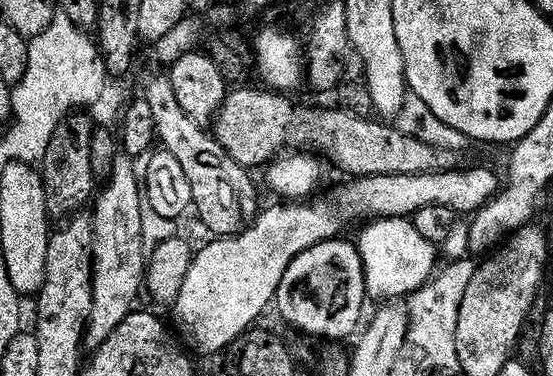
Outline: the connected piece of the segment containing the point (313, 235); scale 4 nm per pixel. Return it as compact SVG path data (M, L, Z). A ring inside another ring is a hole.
M458 167L450 173L432 173L431 175L375 175L359 177L348 182L341 189L337 201L317 201L312 203L277 203L262 212L253 223L252 229L246 229L238 237L223 237L210 240L211 243L199 249L193 257L191 270L179 291L179 298L171 307L172 324L186 345L196 356L221 354L237 338L248 333L251 326L261 317L265 308L274 304L277 288L287 271L287 267L303 251L321 241L330 240L341 229L344 221L361 221L366 219L384 219L386 217L403 217L411 219L423 207L451 207L458 215L474 215L487 204L499 190L497 177L489 169L464 169Z

